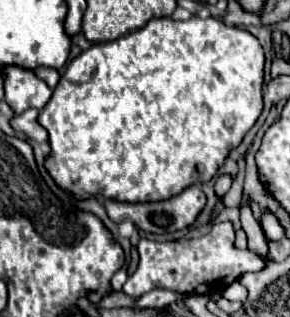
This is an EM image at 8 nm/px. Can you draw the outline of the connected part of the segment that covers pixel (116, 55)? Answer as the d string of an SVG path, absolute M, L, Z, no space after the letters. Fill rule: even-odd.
M192 16L186 22L180 20L170 20L170 18L152 18L144 28L130 32L118 40L112 42L100 42L84 50L80 56L76 56L68 66L66 72L62 74L58 86L52 92L52 98L48 104L42 108L38 122L48 130L50 134L50 148L52 154L46 158L46 170L54 178L54 182L72 192L76 198L88 198L88 196L104 196L120 202L156 202L156 200L168 200L176 194L180 194L184 188L192 184L204 184L208 182L230 150L240 146L244 134L254 126L258 120L264 100L262 100L262 82L264 82L264 50L260 42L246 30L226 26L218 18L206 18L202 20L200 16Z

